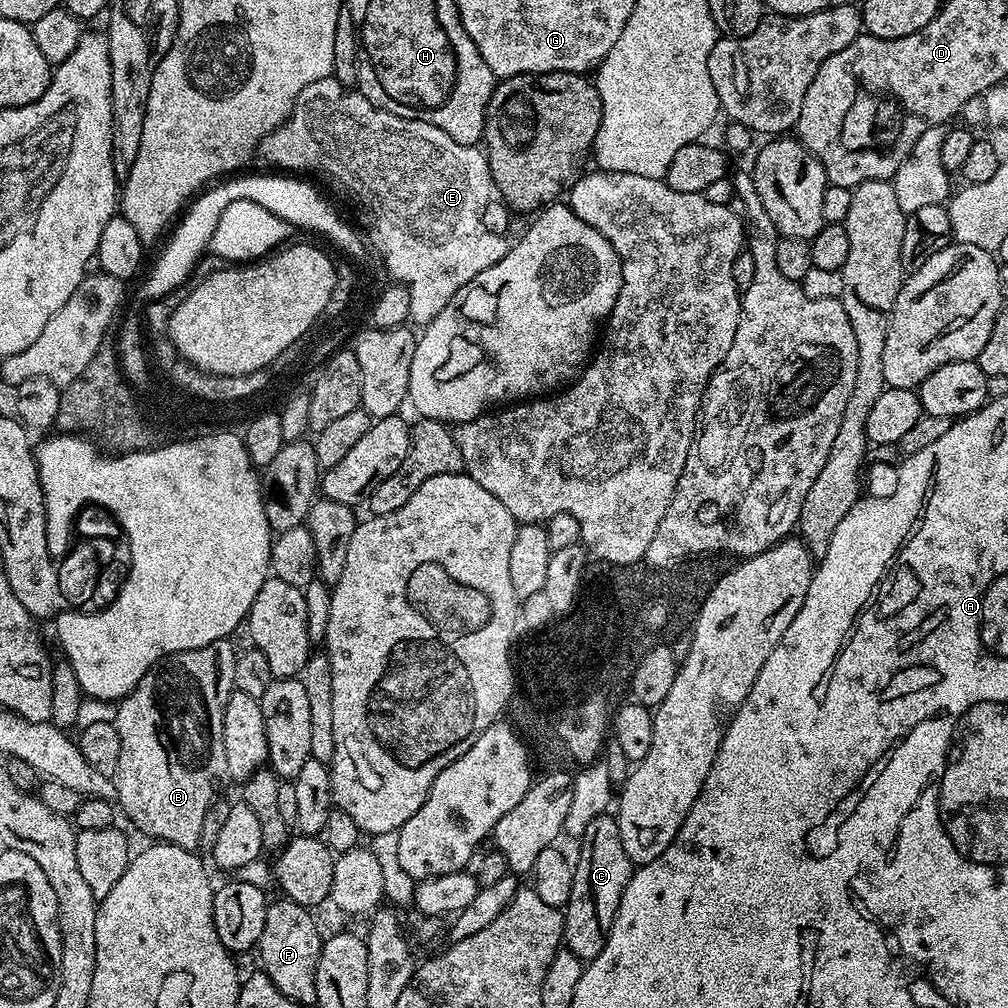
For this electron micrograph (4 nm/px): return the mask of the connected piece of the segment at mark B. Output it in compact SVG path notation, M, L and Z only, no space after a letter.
M228 638L215 640L201 648L182 650L181 652L165 656L163 660L158 661L153 668L148 670L147 674L138 682L138 686L134 686L134 690L129 696L125 696L123 700L119 701L114 721L118 730L118 738L122 738L122 754L118 757L118 770L114 777L117 786L118 808L120 806L121 810L128 815L129 822L138 831L152 836L148 838L151 838L153 841L191 848L193 850L199 849L200 835L204 832L204 823L209 823L212 802L218 796L216 787L219 786L220 779L225 779L228 776L228 771L226 770L226 749L222 747L222 714L226 714L226 702L234 690L234 662L238 652L237 649L232 649L232 642Z

